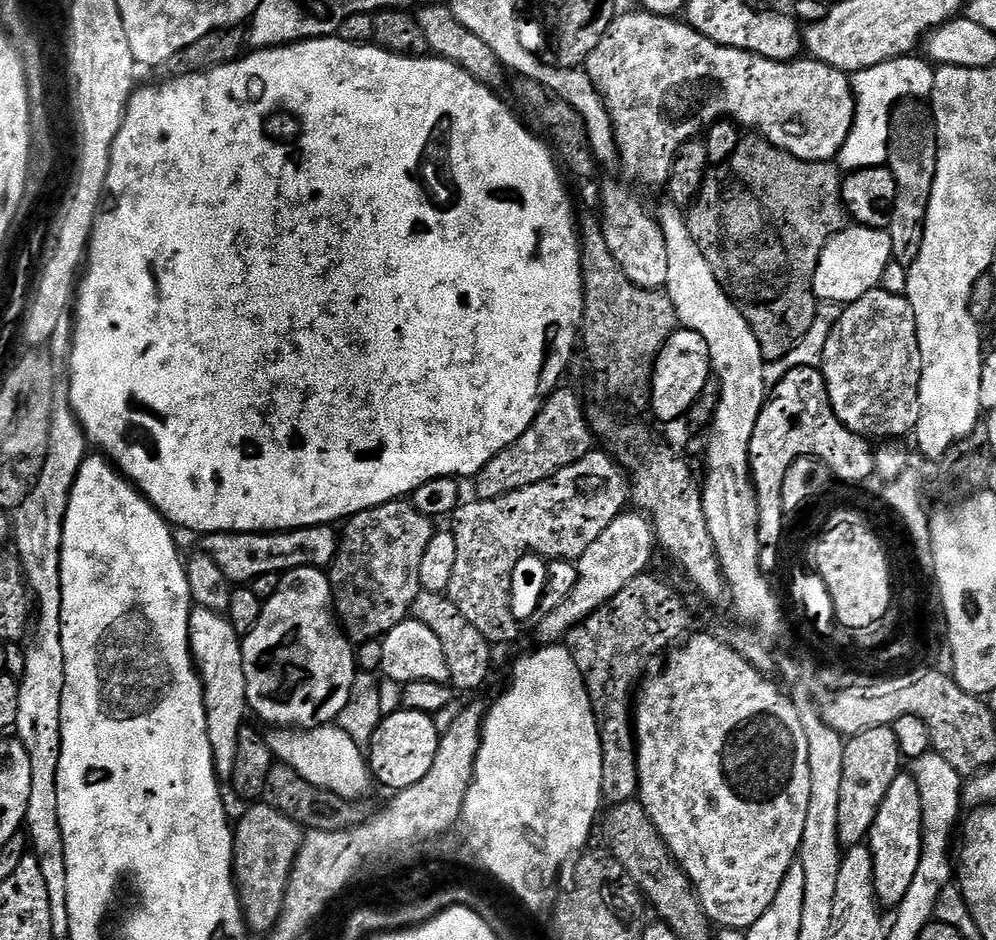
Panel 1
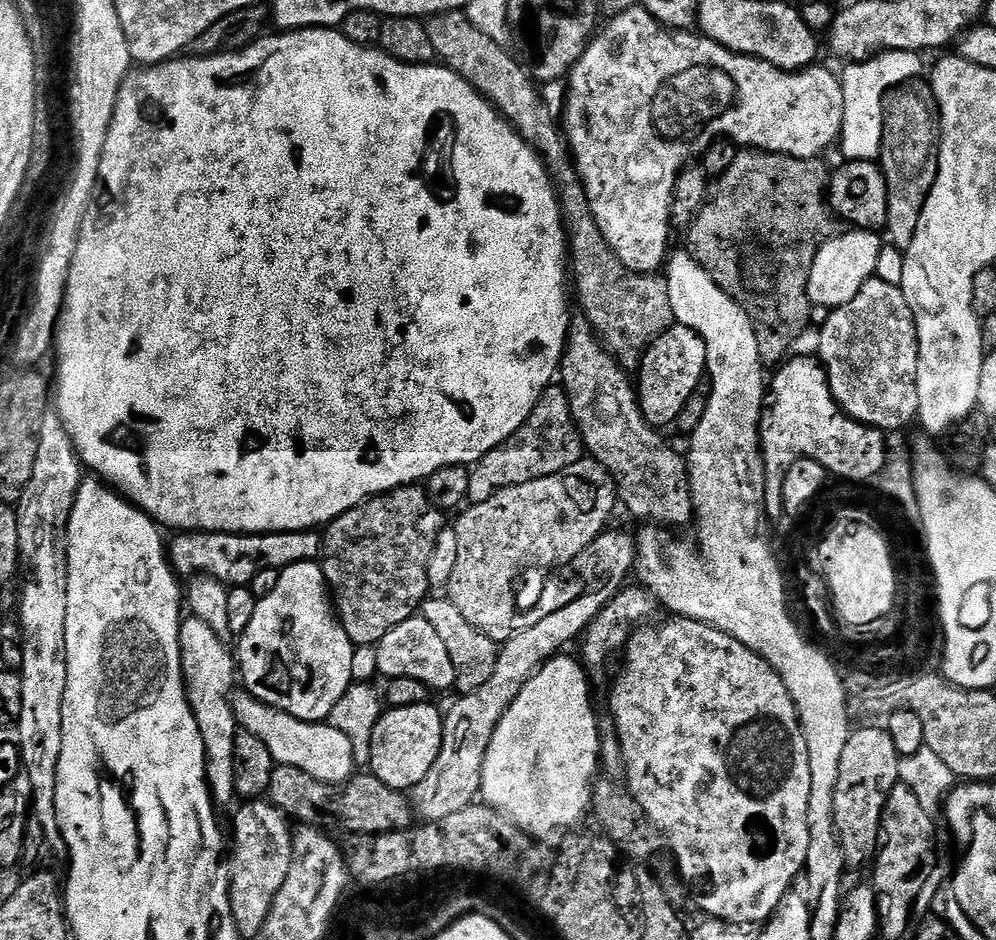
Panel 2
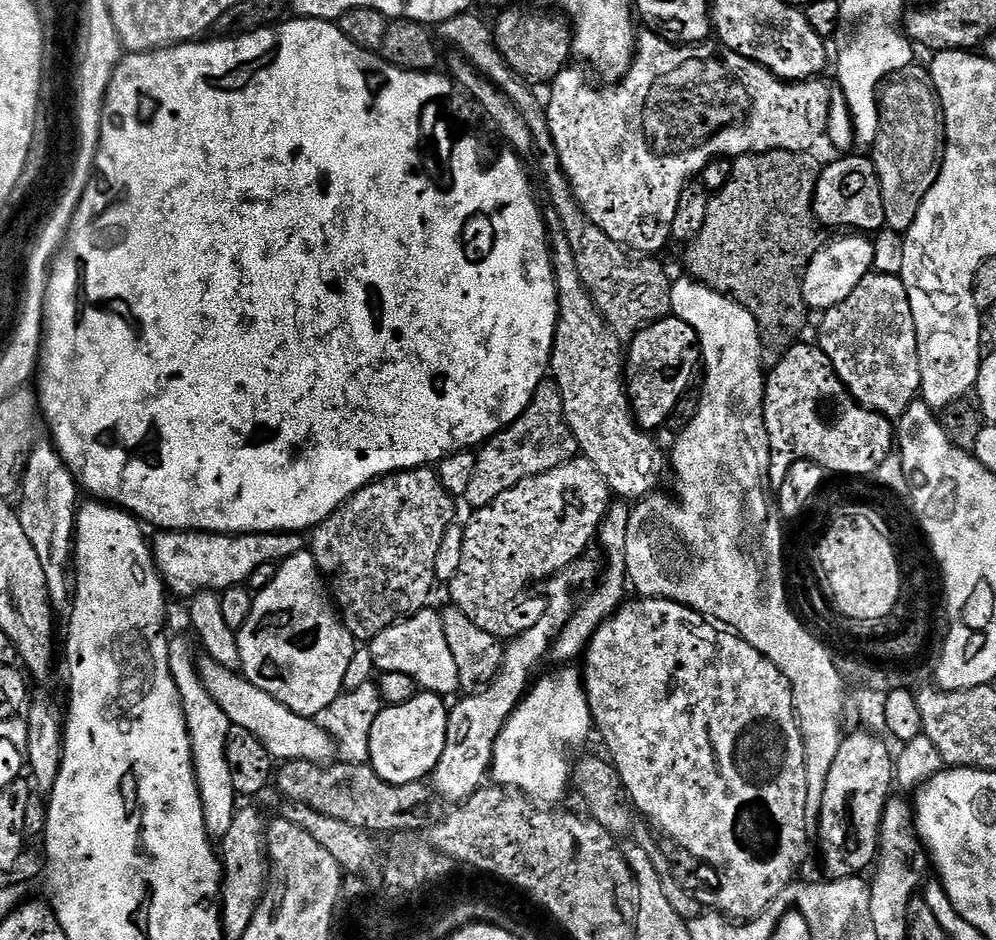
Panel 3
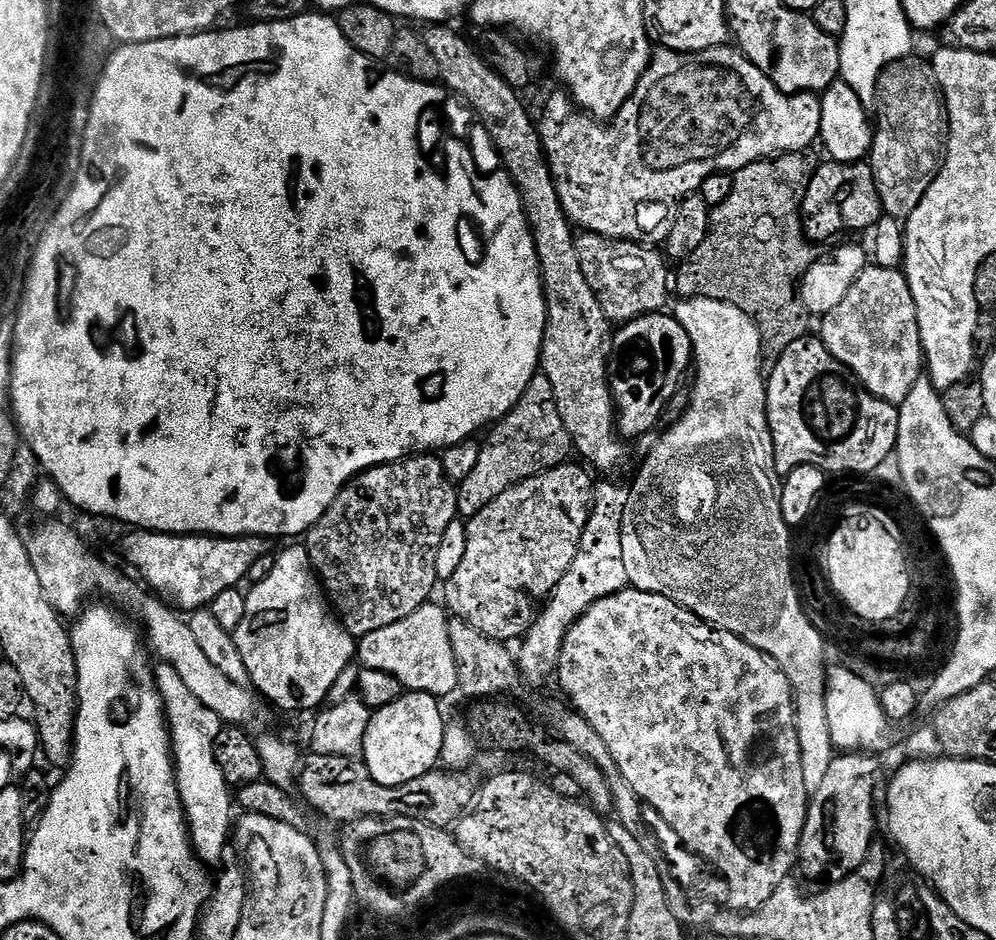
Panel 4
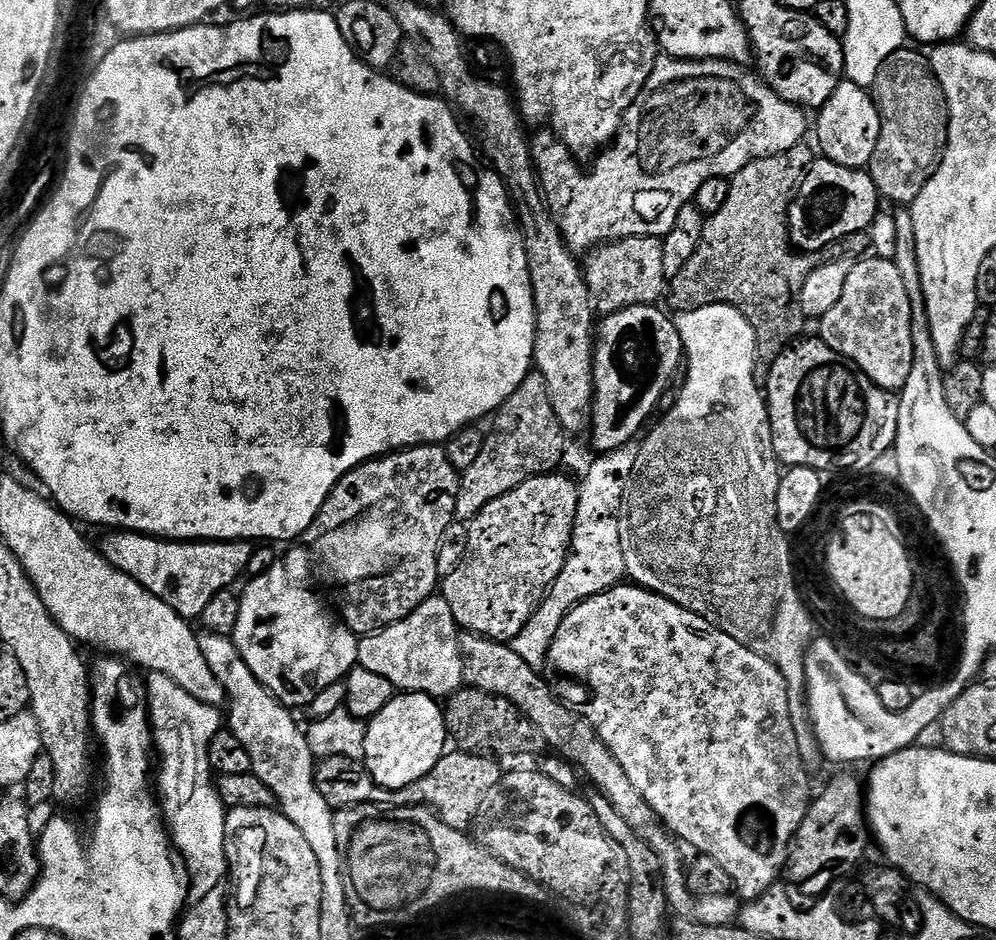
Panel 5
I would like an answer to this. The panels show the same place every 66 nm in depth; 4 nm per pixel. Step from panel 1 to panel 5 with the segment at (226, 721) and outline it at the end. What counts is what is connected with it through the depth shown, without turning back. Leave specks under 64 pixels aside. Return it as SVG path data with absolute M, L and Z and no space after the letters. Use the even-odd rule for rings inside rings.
M149 672L148 715L154 733L154 752L158 757L158 800L170 839L190 881L193 901L206 898L210 890L221 887L229 875L226 858L226 818L228 808L219 796L210 766L210 742L222 731L222 712L217 705L198 702L194 694L182 690L174 678Z

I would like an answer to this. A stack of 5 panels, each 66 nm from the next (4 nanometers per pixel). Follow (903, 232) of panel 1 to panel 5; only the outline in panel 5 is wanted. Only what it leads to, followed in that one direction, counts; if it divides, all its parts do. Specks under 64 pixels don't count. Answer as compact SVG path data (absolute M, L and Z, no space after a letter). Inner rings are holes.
M911 46L899 48L878 70L870 89L873 102L881 118L881 133L874 156L866 170L872 176L874 186L885 201L893 200L896 206L910 206L922 194L922 186L930 182L936 167L942 162L948 145L948 103L946 94L932 69L932 61L927 55L915 52Z

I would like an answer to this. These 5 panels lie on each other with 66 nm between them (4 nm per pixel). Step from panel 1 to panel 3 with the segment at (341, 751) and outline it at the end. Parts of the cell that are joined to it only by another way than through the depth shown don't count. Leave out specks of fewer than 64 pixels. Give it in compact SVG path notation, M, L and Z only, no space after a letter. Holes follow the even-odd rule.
M205 659L199 669L210 698L222 706L230 723L242 726L242 730L250 730L250 734L254 734L277 761L309 760L324 766L337 759L336 741L315 719L294 714L294 710L282 706L282 702L270 698L266 690L258 690L258 686L251 684L239 671L222 666L217 660Z

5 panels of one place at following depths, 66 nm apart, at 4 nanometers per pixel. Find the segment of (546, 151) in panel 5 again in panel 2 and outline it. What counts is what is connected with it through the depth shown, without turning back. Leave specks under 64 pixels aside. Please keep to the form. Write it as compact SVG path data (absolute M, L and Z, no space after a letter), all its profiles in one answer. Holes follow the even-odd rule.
M639 6L628 9L611 17L612 21L599 31L592 43L582 54L582 58L572 67L566 77L568 84L568 109L562 112L562 128L566 133L572 161L576 164L578 174L584 183L584 189L590 202L592 217L596 219L598 230L606 238L610 250L615 256L621 257L631 272L656 274L665 267L670 256L668 248L668 232L672 228L672 195L680 171L687 165L699 161L704 152L716 140L730 140L737 146L748 150L777 152L783 156L793 156L803 160L817 159L828 147L835 145L840 138L844 125L844 85L841 77L827 72L821 66L809 66L798 72L783 72L770 62L759 60L753 56L743 56L723 48L718 42L709 40L703 34L692 30L673 30L659 24L655 18Z

